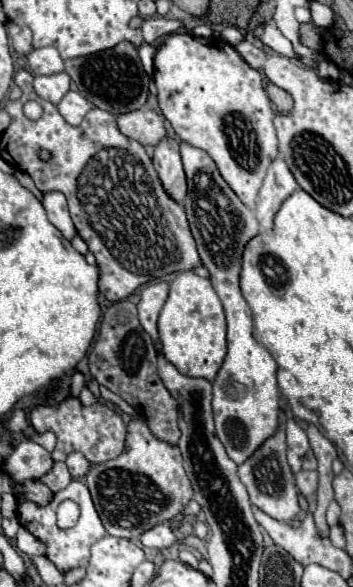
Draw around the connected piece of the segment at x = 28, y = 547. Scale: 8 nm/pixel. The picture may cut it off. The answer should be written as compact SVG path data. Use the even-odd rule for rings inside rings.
M22 527L16 535L16 545L22 553L26 555L44 555L44 543L40 543L40 539L36 539L26 527Z

